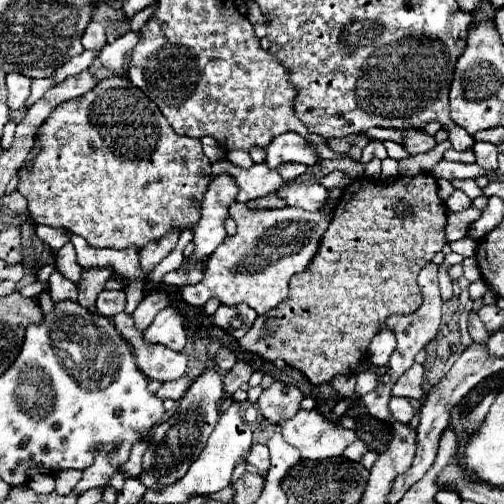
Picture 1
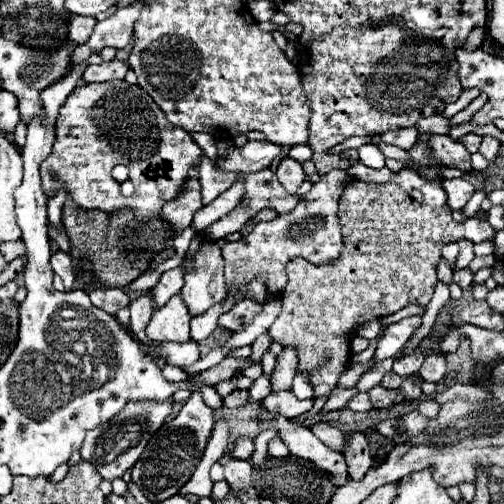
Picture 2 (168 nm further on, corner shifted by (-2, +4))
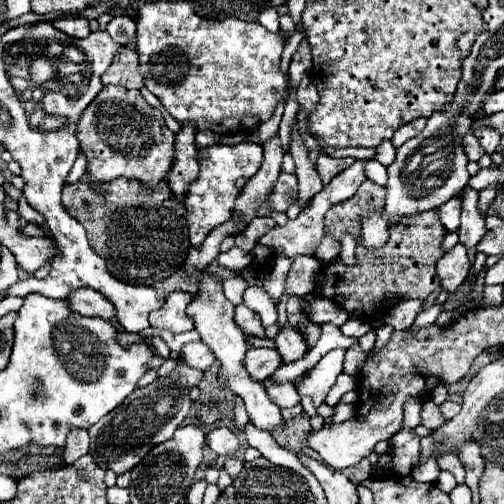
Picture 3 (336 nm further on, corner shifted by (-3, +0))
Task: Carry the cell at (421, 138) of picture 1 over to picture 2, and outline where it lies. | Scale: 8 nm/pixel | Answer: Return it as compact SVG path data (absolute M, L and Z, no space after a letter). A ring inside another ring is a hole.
M429 136L429 148L433 148L435 158L445 166L459 168L463 172L471 170L471 154L461 142L451 140L449 136Z

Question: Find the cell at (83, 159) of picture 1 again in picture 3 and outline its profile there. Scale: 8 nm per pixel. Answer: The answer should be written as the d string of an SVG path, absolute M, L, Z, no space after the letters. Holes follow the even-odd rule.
M104 86L78 120L78 140L88 160L88 174L94 182L126 176L154 188L166 180L172 166L174 132L168 130L160 110L152 108L142 98L140 90Z

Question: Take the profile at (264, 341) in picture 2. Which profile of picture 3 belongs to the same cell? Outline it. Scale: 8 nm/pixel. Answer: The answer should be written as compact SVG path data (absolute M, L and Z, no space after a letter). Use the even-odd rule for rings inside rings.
M296 256L292 268L286 276L286 290L278 302L278 322L286 324L286 300L290 296L304 296L314 290L314 272L318 272L320 262L314 256Z

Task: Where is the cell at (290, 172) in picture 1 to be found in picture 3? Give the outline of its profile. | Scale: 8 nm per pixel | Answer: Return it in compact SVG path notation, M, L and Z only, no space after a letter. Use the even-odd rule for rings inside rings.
M280 172L266 204L270 210L278 210L278 212L286 212L290 204L296 202L296 196L298 196L298 182L296 182L296 176L294 174L286 174L286 172Z

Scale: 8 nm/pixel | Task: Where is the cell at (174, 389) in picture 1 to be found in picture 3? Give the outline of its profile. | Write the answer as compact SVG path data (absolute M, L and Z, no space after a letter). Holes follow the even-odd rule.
M252 348L252 350L248 350L244 364L246 364L246 370L250 372L250 376L254 380L262 382L274 370L278 370L278 366L282 364L282 358L276 348Z

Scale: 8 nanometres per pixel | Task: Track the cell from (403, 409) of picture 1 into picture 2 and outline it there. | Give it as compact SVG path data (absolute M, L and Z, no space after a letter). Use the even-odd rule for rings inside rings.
M429 398L429 400L417 402L417 404L415 404L415 410L423 412L423 416L427 416L427 418L433 418L433 416L435 416L435 414L441 410L441 406Z

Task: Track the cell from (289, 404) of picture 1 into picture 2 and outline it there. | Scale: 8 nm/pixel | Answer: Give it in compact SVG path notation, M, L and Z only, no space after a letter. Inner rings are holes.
M285 348L277 356L277 364L271 374L271 392L291 390L291 382L295 374L297 374L297 354L291 348Z

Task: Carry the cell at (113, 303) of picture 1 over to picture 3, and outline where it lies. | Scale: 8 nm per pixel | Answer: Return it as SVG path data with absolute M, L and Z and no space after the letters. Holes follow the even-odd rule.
M82 288L66 296L66 300L68 300L70 312L78 312L80 316L94 316L104 320L110 320L114 316L114 306L96 290Z

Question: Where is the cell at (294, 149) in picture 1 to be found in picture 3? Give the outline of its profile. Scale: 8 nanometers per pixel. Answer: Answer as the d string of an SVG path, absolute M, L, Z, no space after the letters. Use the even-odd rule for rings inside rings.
M238 142L238 144L216 144L202 148L198 152L198 164L200 164L200 174L194 182L190 182L184 198L186 206L186 220L190 228L190 244L198 248L202 240L218 226L224 224L226 220L232 220L236 216L236 199L241 189L236 187L238 178L248 178L254 176L260 168L262 162L262 146L254 142Z

